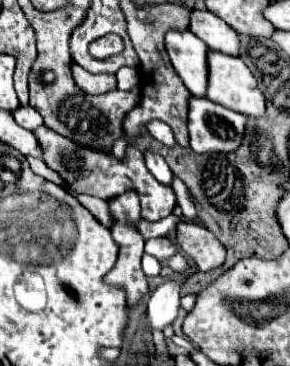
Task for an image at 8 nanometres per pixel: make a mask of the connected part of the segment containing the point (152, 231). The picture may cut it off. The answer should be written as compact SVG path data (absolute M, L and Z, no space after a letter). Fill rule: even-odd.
M169 215L167 219L161 219L161 221L157 221L157 223L149 223L149 221L145 221L145 219L139 219L139 221L137 221L137 231L141 231L143 239L147 241L147 239L153 239L153 237L165 235L167 231L175 229L177 223L179 223L179 217L175 217L175 215Z

